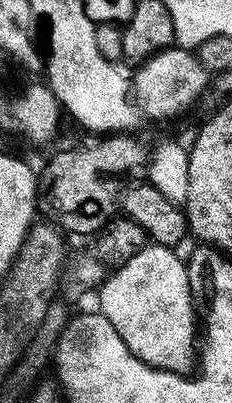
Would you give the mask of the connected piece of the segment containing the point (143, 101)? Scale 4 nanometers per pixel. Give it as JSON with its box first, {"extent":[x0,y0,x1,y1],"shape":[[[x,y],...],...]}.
{"extent":[132,46,212,120],"shape":[[[185,46],[163,48],[155,56],[137,65],[132,76],[132,96],[143,117],[154,120],[170,120],[182,116],[212,84],[211,73],[200,63],[197,55]]]}

